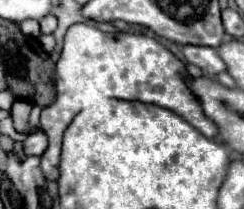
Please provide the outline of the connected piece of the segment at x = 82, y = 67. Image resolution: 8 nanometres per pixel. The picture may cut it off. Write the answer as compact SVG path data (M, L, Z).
M77 23L69 27L63 43L63 51L57 59L57 71L55 71L55 87L57 87L57 99L49 105L43 107L41 111L41 123L39 127L45 131L49 139L47 151L41 155L41 169L47 179L57 179L59 177L59 155L61 155L61 139L65 129L69 127L69 121L83 109L83 105L89 105L91 101L97 101L101 97L115 97L123 101L141 101L141 103L153 103L159 107L165 107L185 121L189 121L195 129L205 133L207 137L215 137L217 129L213 129L213 121L205 121L205 115L201 113L201 105L189 97L189 89L185 89L185 81L177 77L177 73L187 73L185 65L169 51L165 49L157 39L141 35L141 33L117 33L117 35L107 35L99 31L93 25L87 23Z

